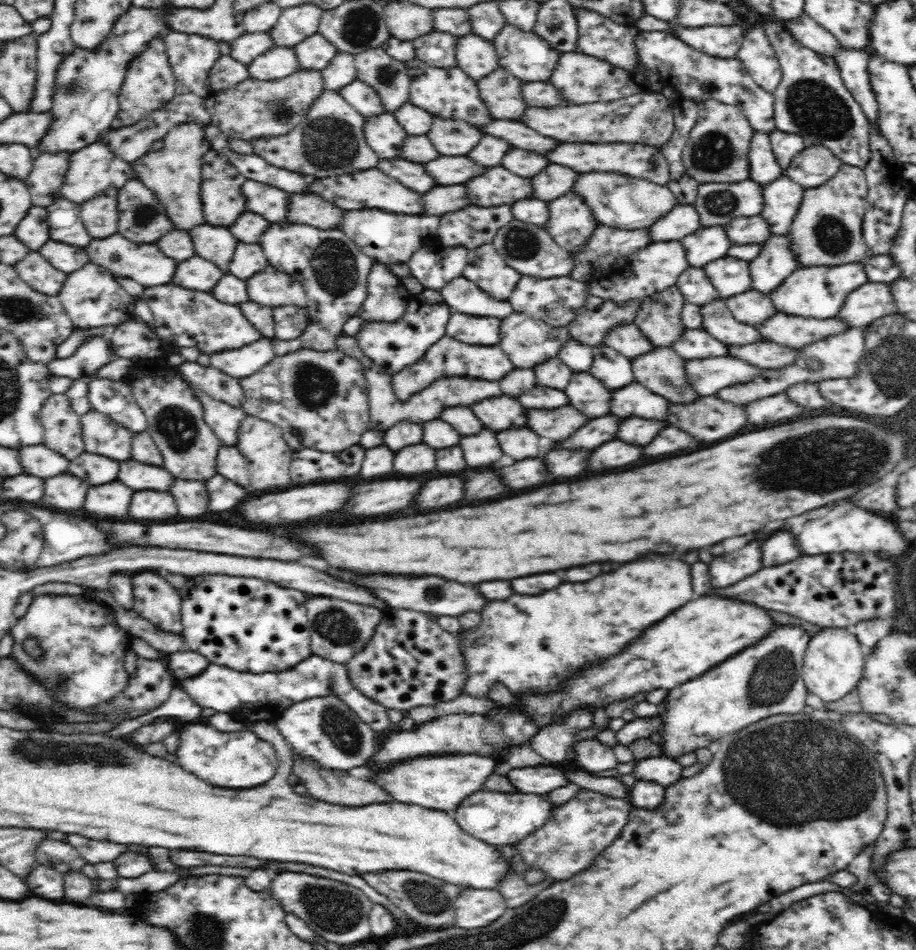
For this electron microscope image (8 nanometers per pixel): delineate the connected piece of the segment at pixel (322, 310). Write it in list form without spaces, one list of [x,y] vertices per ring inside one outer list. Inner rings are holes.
[[[288,222],[272,224],[260,238],[268,262],[294,280],[302,283],[307,296],[311,320],[306,330],[294,340],[274,340],[274,350],[284,356],[300,349],[329,351],[336,349],[335,340],[343,324],[356,315],[367,298],[367,276],[374,259],[366,256],[340,229],[322,230]],[[288,266],[288,268],[286,268]]]

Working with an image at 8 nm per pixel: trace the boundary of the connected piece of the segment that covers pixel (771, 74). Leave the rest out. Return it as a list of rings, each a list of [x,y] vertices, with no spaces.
[[[754,27],[747,32],[737,58],[742,61],[754,82],[766,92],[772,93],[780,84],[778,58],[763,28]]]

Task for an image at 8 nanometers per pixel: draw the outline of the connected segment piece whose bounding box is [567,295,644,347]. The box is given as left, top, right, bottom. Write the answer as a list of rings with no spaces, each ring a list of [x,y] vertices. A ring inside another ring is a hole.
[[[590,296],[577,310],[574,320],[567,324],[570,336],[578,342],[593,346],[602,345],[608,331],[620,323],[634,323],[637,310],[644,300],[632,300],[624,305]]]

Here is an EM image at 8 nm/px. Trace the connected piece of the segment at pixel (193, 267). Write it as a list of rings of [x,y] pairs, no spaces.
[[[194,256],[194,258],[189,258],[186,262],[178,264],[172,284],[210,293],[222,276],[224,274],[218,266],[214,266],[209,260],[202,260],[198,256]]]

